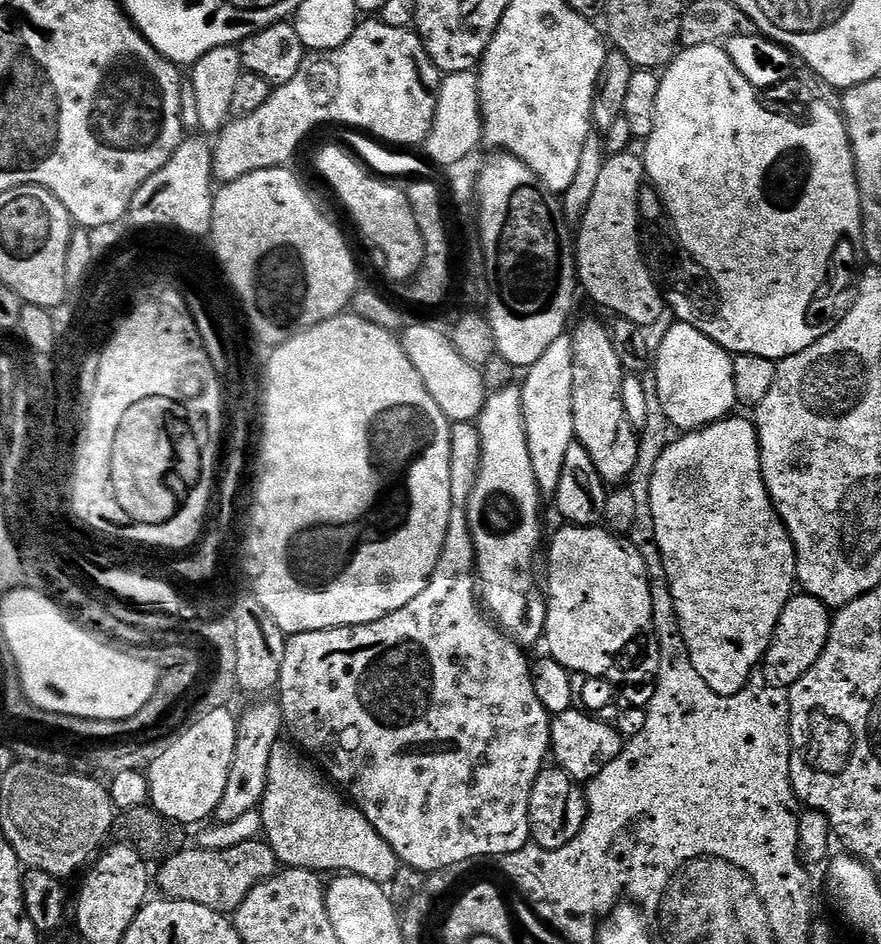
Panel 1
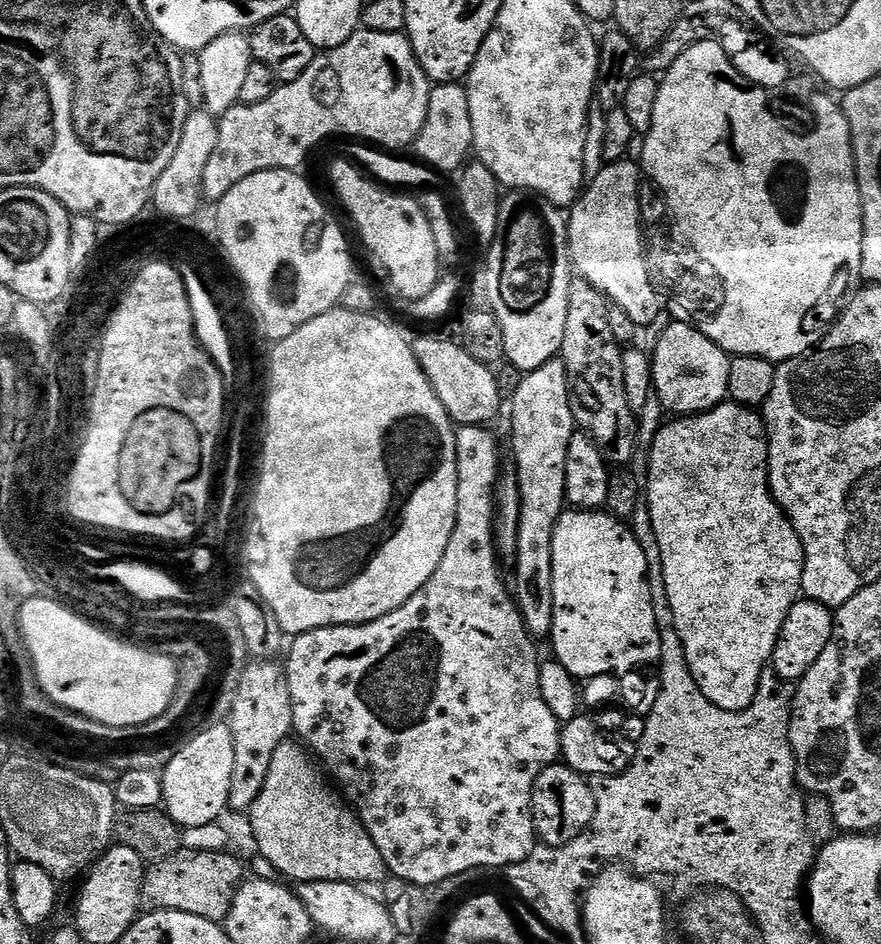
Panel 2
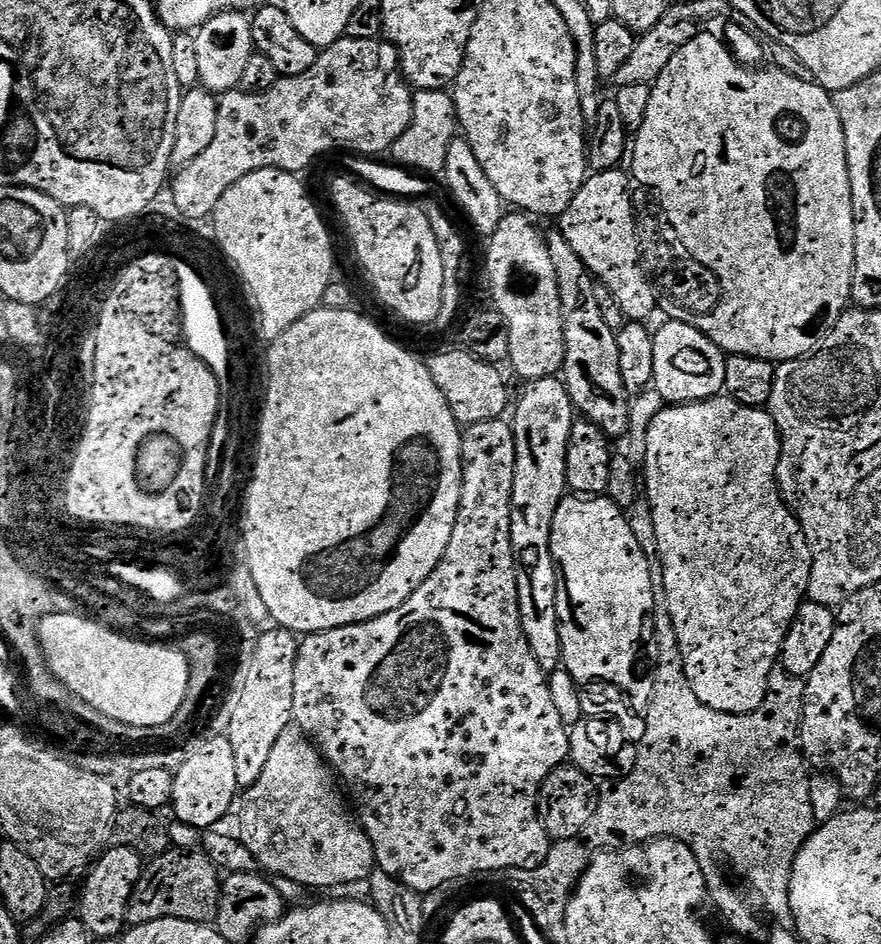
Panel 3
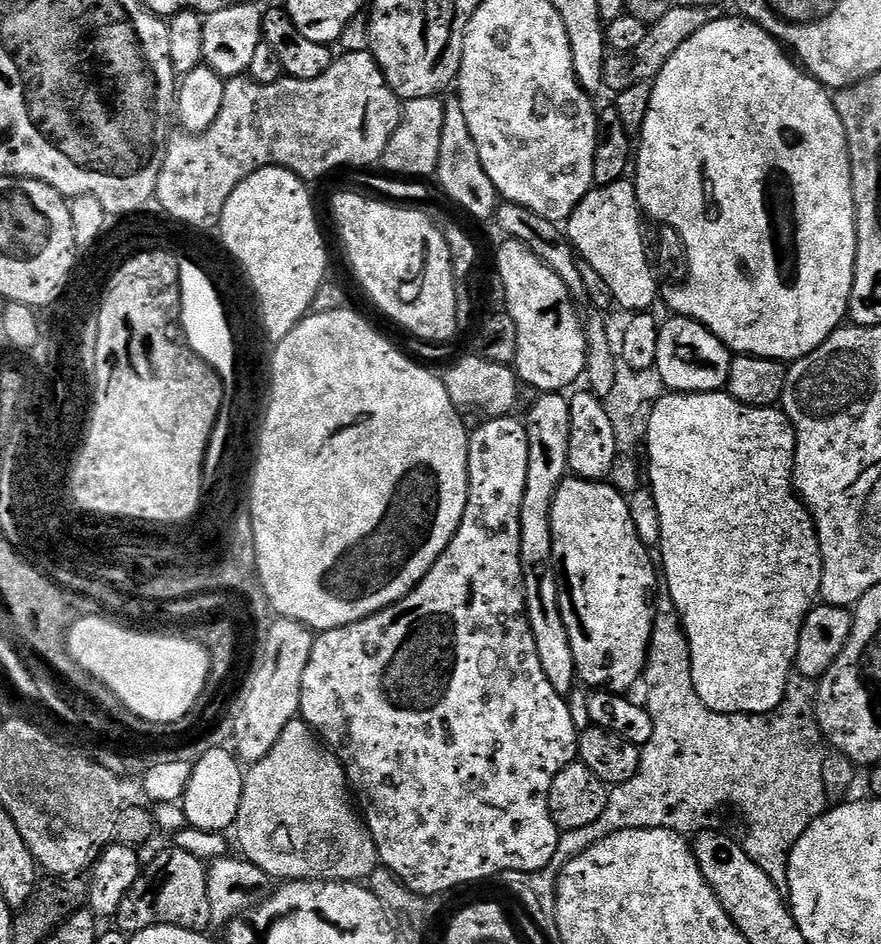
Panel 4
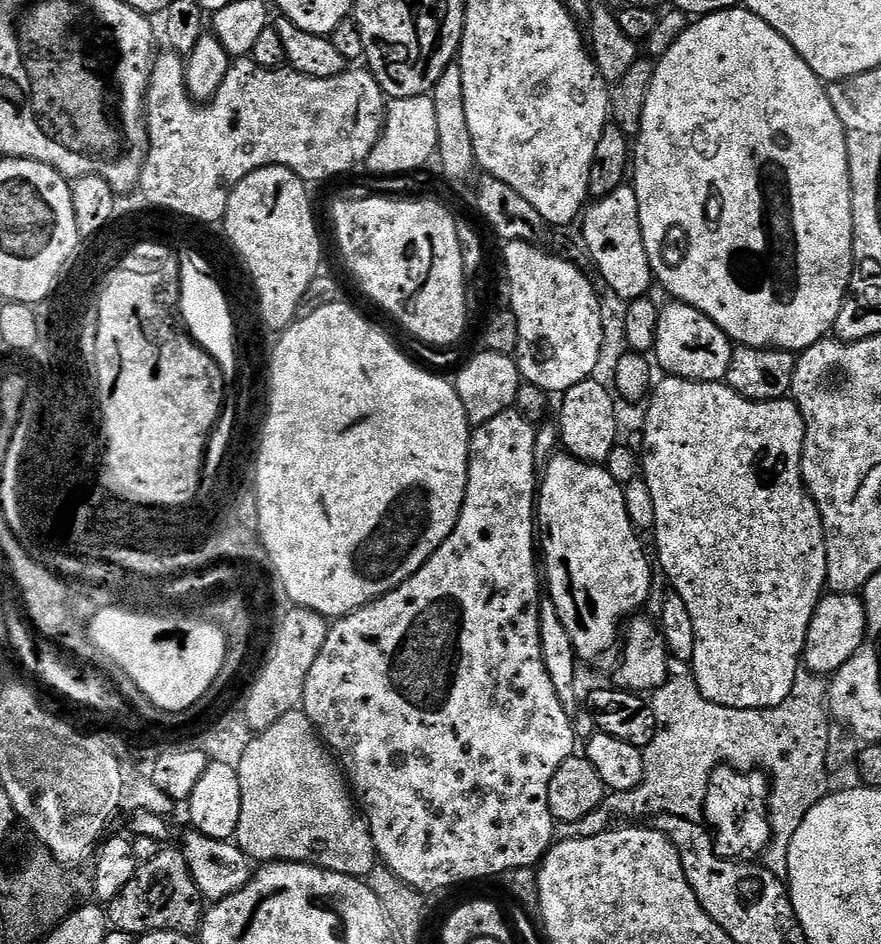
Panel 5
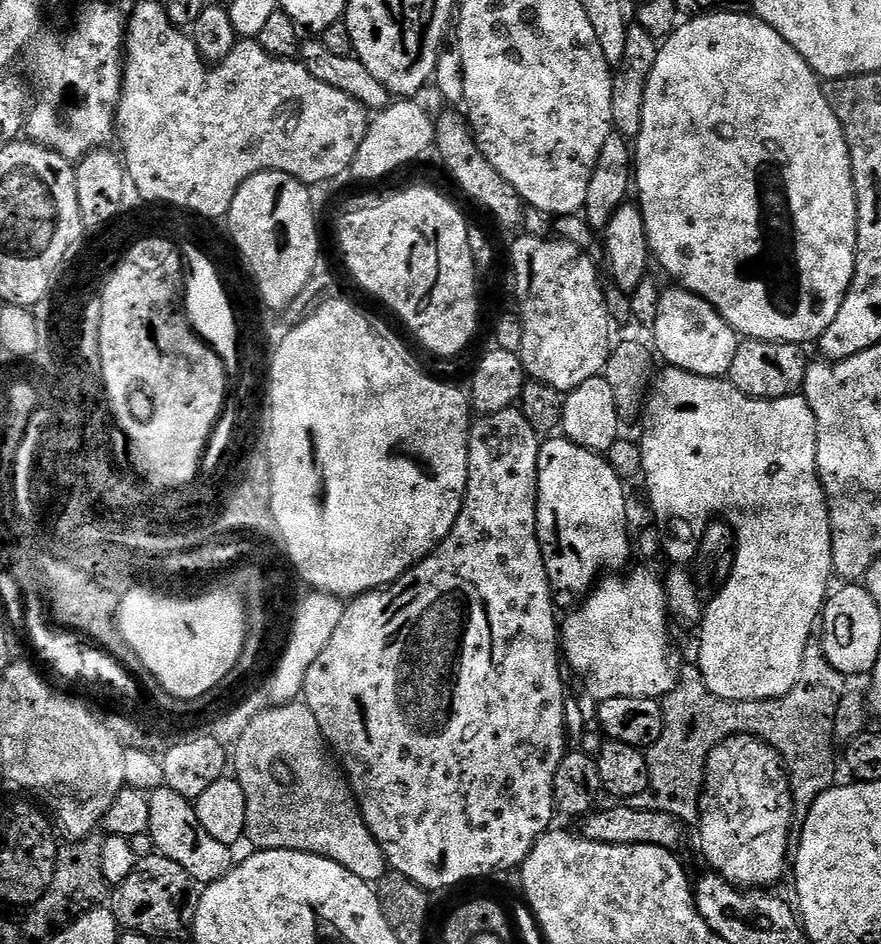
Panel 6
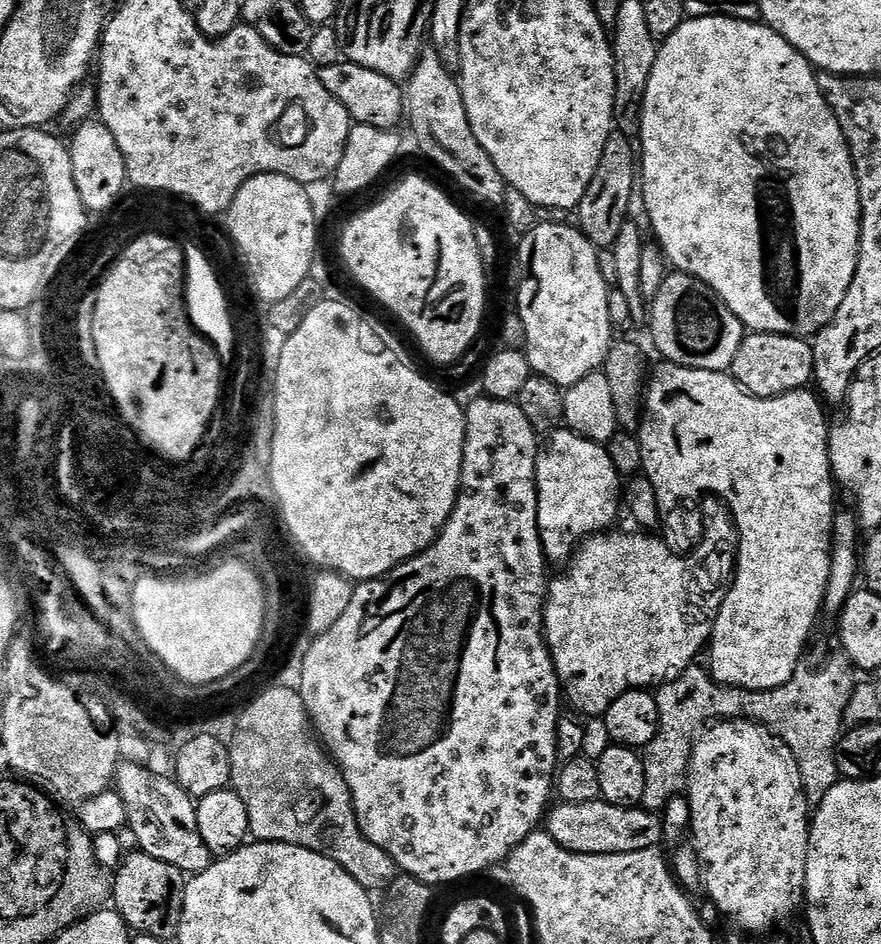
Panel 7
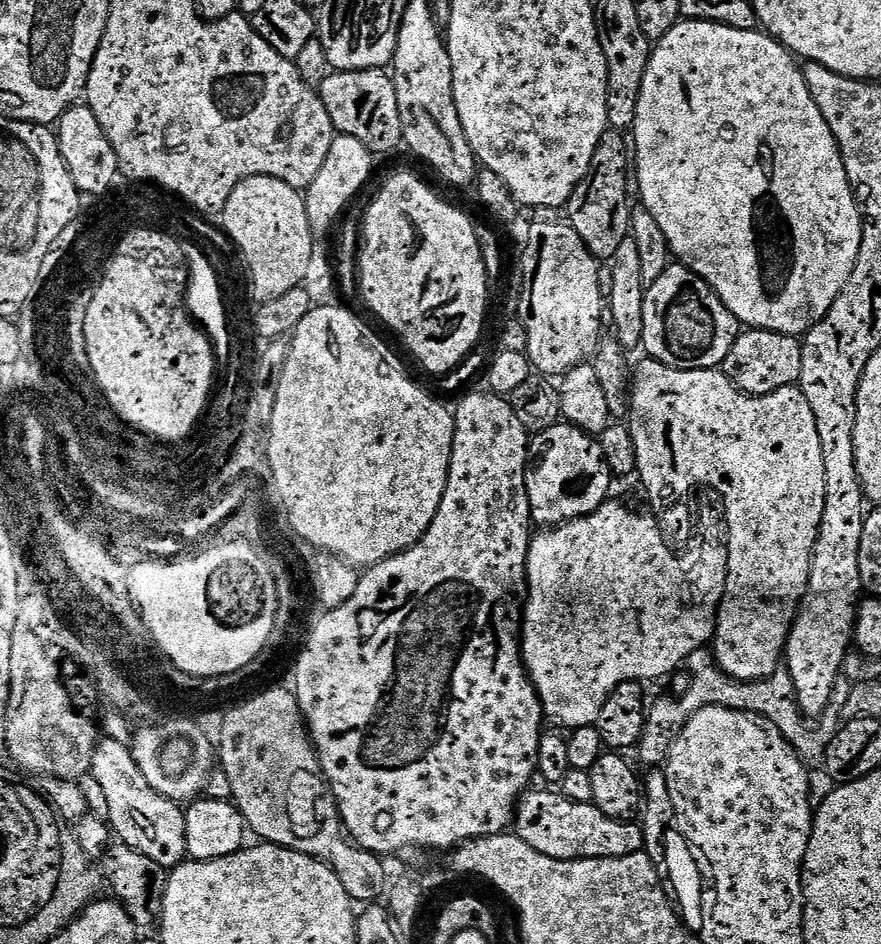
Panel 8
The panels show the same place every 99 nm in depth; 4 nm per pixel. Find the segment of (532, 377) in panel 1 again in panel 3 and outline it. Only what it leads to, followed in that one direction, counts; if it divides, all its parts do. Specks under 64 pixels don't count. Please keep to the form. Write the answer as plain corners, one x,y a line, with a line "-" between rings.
547,376
541,380
533,380
527,385
528,388
520,396
520,401
515,401
514,412
516,408
516,420
511,421
512,430
516,433
516,469
514,470
514,490
512,491
512,513
510,514
510,542
514,550
514,558
516,559
516,581
518,582
518,602
520,603
520,617
522,618
522,630
526,634
526,638
530,642
530,650
534,654
536,661
540,663
540,667
544,669
545,673
551,674
561,667
562,653
560,651
560,619
558,618
558,610
556,603
558,602
558,594
560,593
560,582
558,573
556,571
556,563
552,557
550,550
550,530
554,522
554,510
558,510
560,501
566,495
568,488
568,479
566,478
566,450
570,442
570,430
572,429
572,421
574,419
574,409
572,406
572,399
566,390
563,379
556,376

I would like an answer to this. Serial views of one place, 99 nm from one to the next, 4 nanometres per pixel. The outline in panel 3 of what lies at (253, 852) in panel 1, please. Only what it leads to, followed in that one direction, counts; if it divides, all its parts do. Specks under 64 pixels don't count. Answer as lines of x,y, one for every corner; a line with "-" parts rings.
169,847
161,856
153,856
143,865
138,882
130,894
128,903
128,924
135,926
146,922
158,922
166,918
185,920
195,924
215,925
220,901
222,873
203,850
185,850

